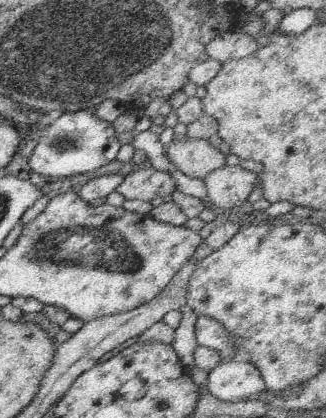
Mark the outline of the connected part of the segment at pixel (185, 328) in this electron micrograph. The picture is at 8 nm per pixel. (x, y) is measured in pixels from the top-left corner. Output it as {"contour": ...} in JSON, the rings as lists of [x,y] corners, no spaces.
{"contour":[[[187,303],[179,309],[182,313],[182,319],[179,327],[176,328],[175,337],[171,345],[178,354],[184,369],[192,372],[195,370],[194,352],[199,347],[195,337],[195,323],[198,317]]]}

